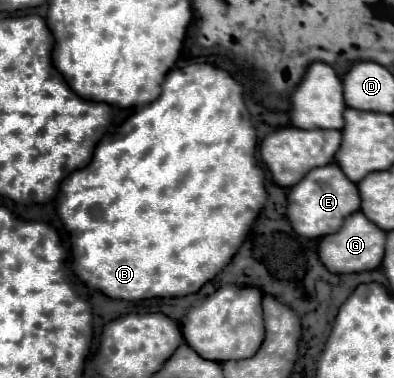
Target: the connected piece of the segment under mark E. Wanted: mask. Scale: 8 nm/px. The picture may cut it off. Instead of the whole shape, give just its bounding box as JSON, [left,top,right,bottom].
[286,164,360,238]

